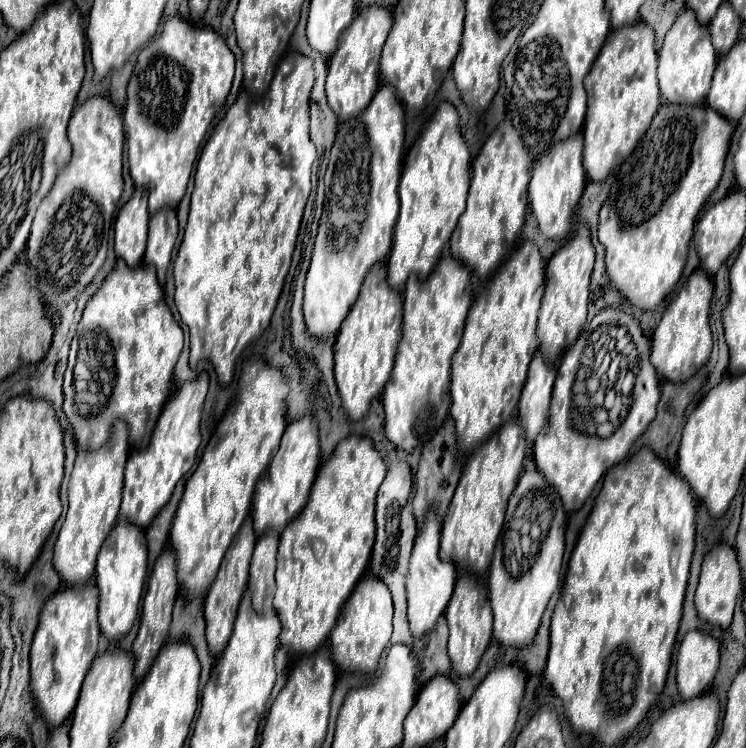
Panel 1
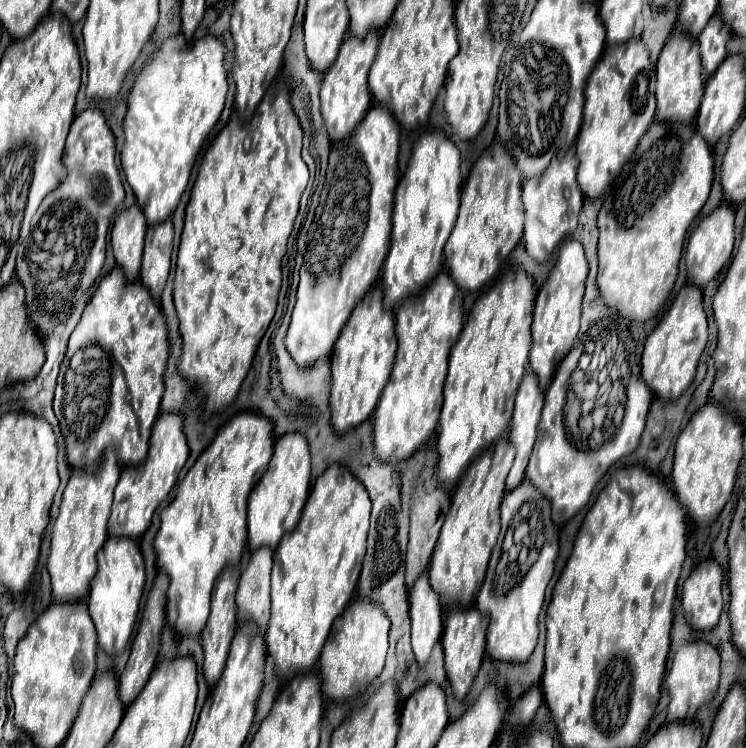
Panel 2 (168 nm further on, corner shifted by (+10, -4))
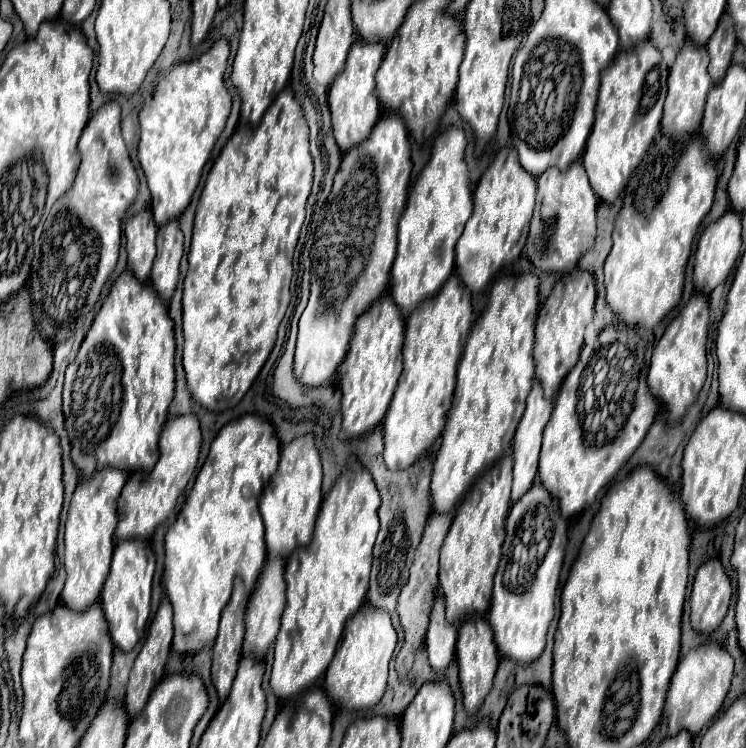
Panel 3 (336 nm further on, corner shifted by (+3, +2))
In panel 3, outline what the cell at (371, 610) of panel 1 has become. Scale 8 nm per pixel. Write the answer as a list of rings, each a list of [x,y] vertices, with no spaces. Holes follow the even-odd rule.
[[[364,604],[346,622],[342,640],[326,670],[324,684],[332,702],[342,710],[360,710],[378,704],[386,690],[388,662],[392,658],[394,648],[396,648],[396,630],[392,628],[390,614],[370,604]]]

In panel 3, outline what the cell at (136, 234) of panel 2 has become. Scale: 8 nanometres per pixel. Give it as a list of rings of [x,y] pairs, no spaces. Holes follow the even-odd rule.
[[[148,208],[140,210],[134,214],[126,226],[124,226],[124,236],[126,236],[126,252],[128,252],[128,268],[136,274],[140,282],[148,280],[152,260],[156,256],[156,224],[152,220],[152,212]]]

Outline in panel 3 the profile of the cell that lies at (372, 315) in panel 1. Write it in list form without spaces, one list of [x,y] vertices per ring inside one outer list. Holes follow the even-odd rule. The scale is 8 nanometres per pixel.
[[[382,294],[358,320],[350,340],[348,354],[338,368],[338,382],[342,390],[342,436],[356,438],[374,430],[388,410],[392,394],[402,372],[402,342],[404,318],[388,294]]]

